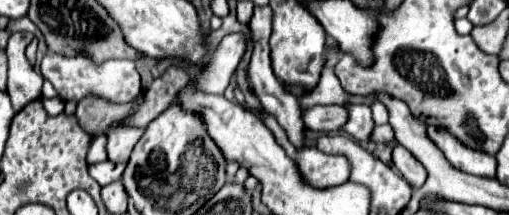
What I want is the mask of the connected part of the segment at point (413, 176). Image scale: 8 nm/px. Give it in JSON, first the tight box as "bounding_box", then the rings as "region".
{"bounding_box":[393,144,427,188],"region":[[[397,144],[393,148],[393,164],[413,188],[421,188],[425,184],[425,180],[427,180],[425,168],[413,154],[409,154],[409,150],[405,150],[405,146]]]}

